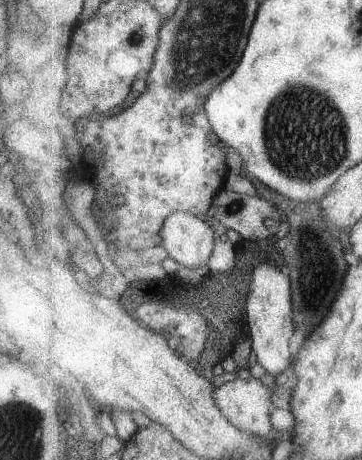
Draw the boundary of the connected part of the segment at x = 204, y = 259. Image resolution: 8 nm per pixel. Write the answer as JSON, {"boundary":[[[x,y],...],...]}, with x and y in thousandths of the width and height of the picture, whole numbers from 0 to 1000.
{"boundary":[[[519,459],[475,463],[453,487],[450,511],[450,537],[464,543],[467,559],[519,585],[552,585],[561,576],[575,574],[586,552],[594,550],[602,524],[586,489],[575,485],[575,474],[558,476],[555,467]]]}

